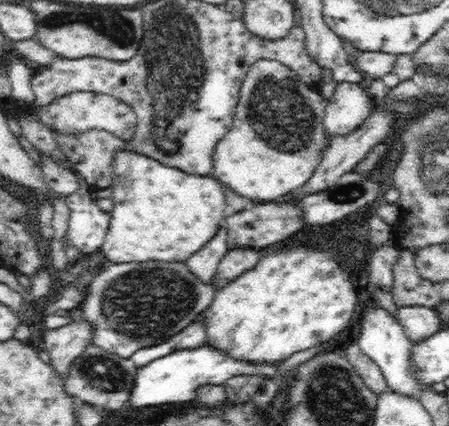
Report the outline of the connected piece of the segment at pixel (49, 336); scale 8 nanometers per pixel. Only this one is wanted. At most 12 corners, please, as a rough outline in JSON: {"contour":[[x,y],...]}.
{"contour":[[92,324],[44,330],[53,370],[62,376],[92,345]]}

